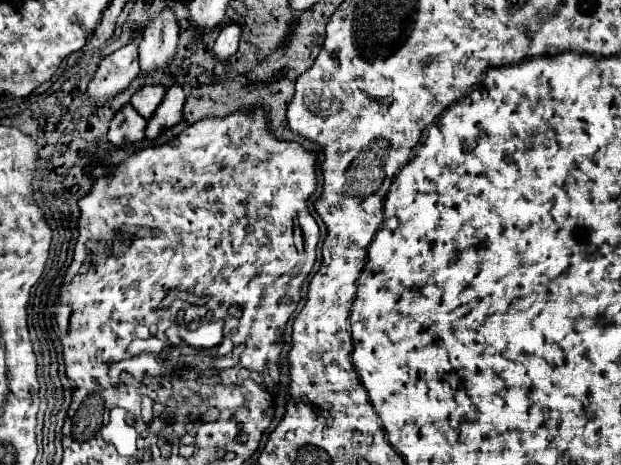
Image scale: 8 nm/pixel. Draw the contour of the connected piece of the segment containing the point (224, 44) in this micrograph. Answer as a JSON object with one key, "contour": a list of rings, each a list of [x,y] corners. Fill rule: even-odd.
{"contour":[[[229,23],[227,27],[223,27],[217,41],[215,41],[215,49],[213,49],[215,57],[217,59],[229,59],[237,51],[239,37],[241,37],[241,31],[239,31],[237,23]]]}

